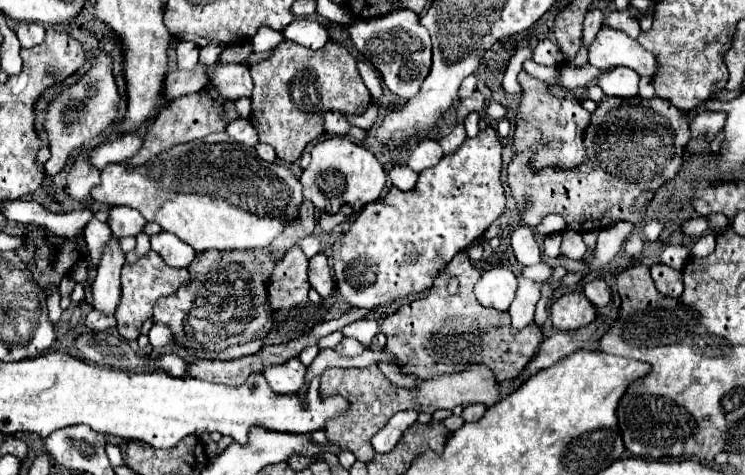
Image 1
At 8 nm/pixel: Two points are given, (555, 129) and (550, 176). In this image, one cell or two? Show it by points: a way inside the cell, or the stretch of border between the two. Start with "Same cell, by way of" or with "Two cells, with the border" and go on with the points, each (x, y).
Two cells, with the border (525, 152), (533, 152), (532, 162), (537, 169), (544, 169), (548, 166), (559, 166), (563, 169), (573, 169), (573, 167), (579, 165)

